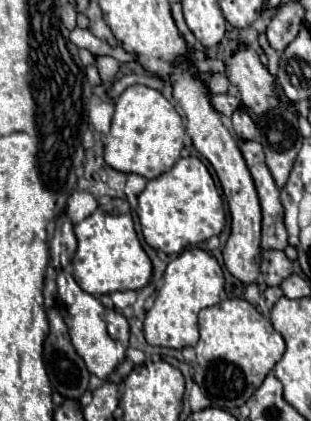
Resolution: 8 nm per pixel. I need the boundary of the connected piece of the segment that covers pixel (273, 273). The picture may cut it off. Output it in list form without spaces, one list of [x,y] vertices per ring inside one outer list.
[[[263,250],[261,252],[261,274],[267,286],[279,286],[283,278],[291,274],[291,260],[281,250]]]

